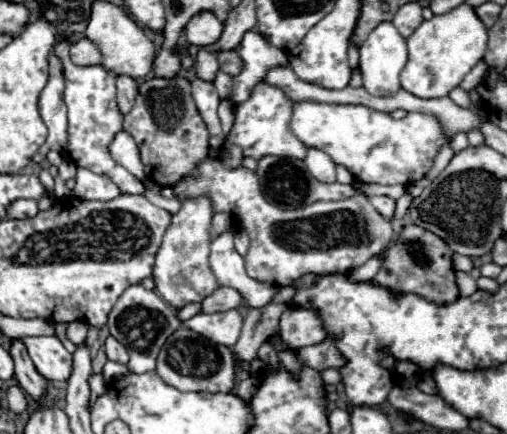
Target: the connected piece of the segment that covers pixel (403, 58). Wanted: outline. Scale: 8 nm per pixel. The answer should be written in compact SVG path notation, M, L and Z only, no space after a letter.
M381 22L359 48L359 70L363 74L363 88L373 96L395 96L401 90L399 74L407 64L407 44L391 22Z

